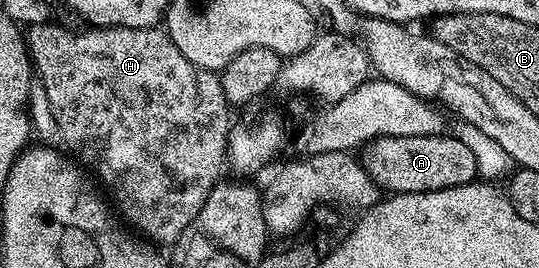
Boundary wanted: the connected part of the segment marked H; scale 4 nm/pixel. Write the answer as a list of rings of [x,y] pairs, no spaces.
[[[120,26],[99,28],[99,78],[95,78],[95,74],[91,74],[91,70],[83,70],[83,50],[75,50],[75,38],[71,38],[71,42],[45,42],[40,36],[33,36],[33,38],[28,37],[26,39],[26,44],[31,65],[37,75],[37,81],[43,85],[45,96],[49,98],[49,108],[53,110],[53,120],[57,120],[57,128],[61,128],[63,146],[66,149],[71,149],[72,152],[70,151],[70,153],[92,175],[95,173],[111,189],[111,194],[115,197],[116,207],[114,206],[114,209],[118,211],[121,218],[121,213],[123,213],[124,219],[122,218],[122,221],[128,227],[136,226],[136,228],[131,228],[134,228],[140,235],[146,236],[155,244],[160,244],[159,242],[173,244],[176,242],[178,237],[181,236],[182,230],[193,220],[198,209],[205,204],[209,192],[215,186],[215,183],[220,181],[222,174],[219,173],[222,172],[223,166],[225,167],[229,137],[229,125],[227,126],[229,103],[225,100],[225,92],[221,88],[218,77],[212,71],[200,70],[198,66],[193,65],[189,60],[185,60],[185,56],[181,56],[181,52],[173,44],[171,38],[159,28],[150,30],[145,28],[130,30]]]

